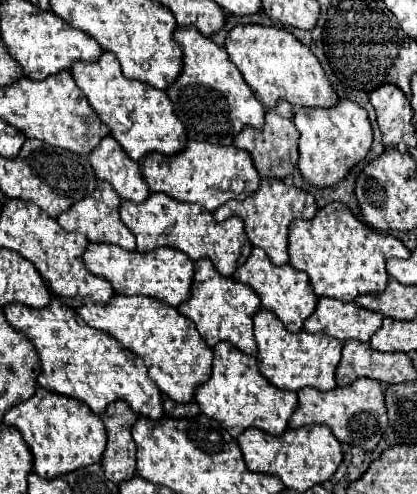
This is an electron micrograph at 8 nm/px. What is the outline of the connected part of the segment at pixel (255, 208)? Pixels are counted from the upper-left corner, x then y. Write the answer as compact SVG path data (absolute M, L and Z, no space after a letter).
M263 179L259 193L255 193L255 197L247 197L247 201L227 201L227 205L221 205L213 217L215 221L225 221L229 217L239 217L245 223L245 233L249 237L249 241L255 247L265 249L265 253L269 255L269 259L275 265L285 265L289 263L289 253L287 253L287 233L289 233L289 225L295 219L313 219L317 213L317 205L311 193L301 191L297 187L289 187L279 179Z

